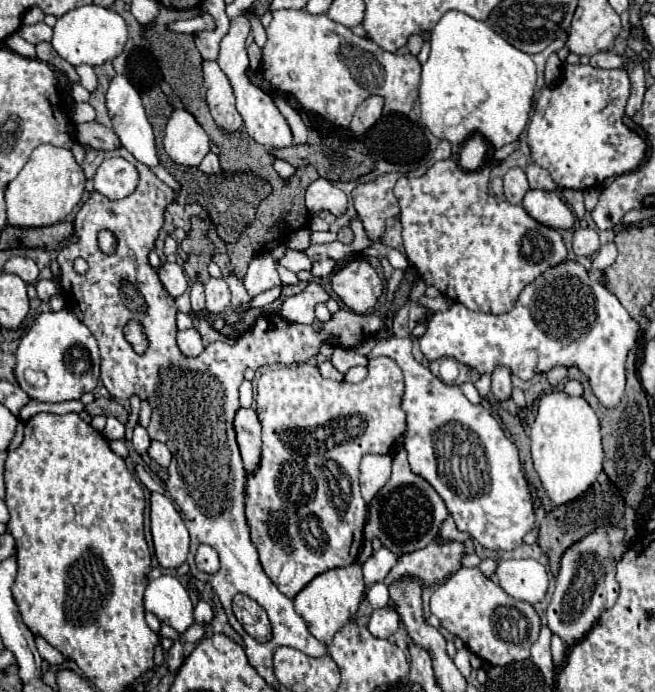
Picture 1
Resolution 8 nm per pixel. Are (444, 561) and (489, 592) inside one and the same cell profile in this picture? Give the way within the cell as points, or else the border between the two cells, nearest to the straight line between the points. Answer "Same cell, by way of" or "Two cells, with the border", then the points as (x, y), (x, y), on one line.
Two cells, with the border (436, 586), (440, 585), (442, 582), (445, 582), (453, 573), (456, 573), (461, 567)

